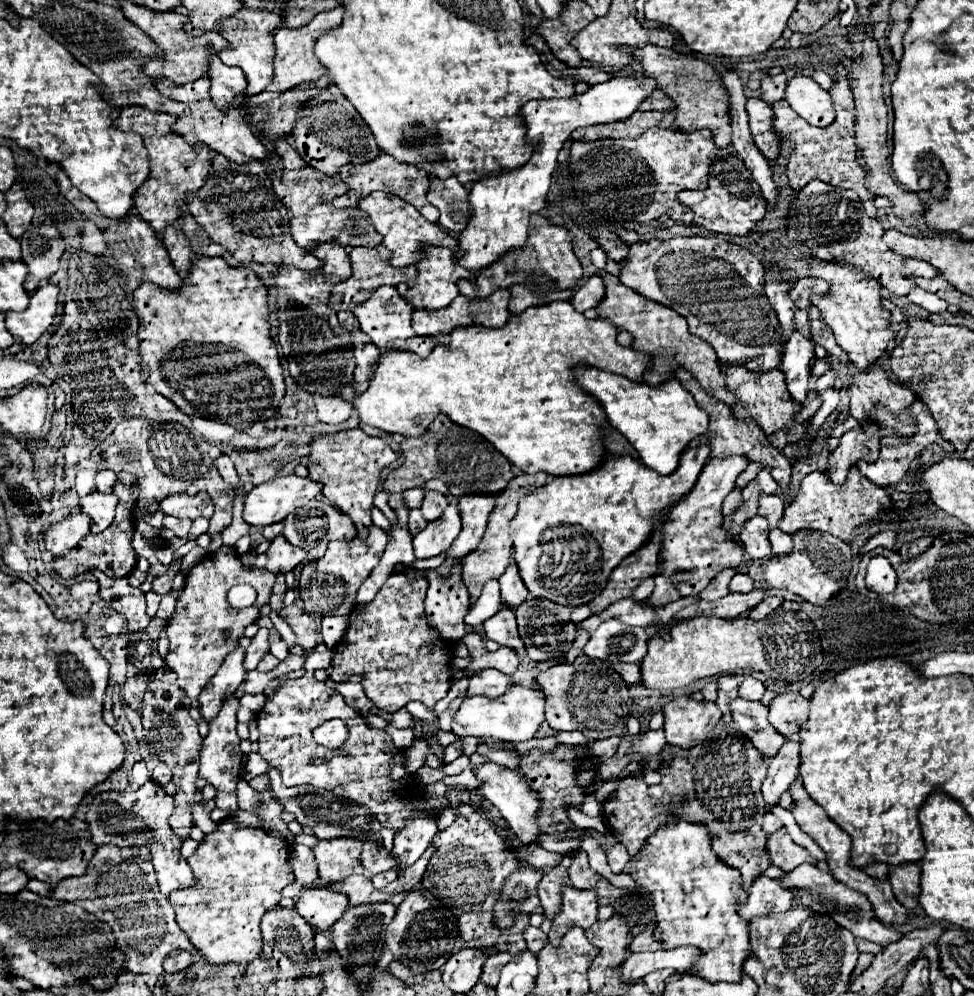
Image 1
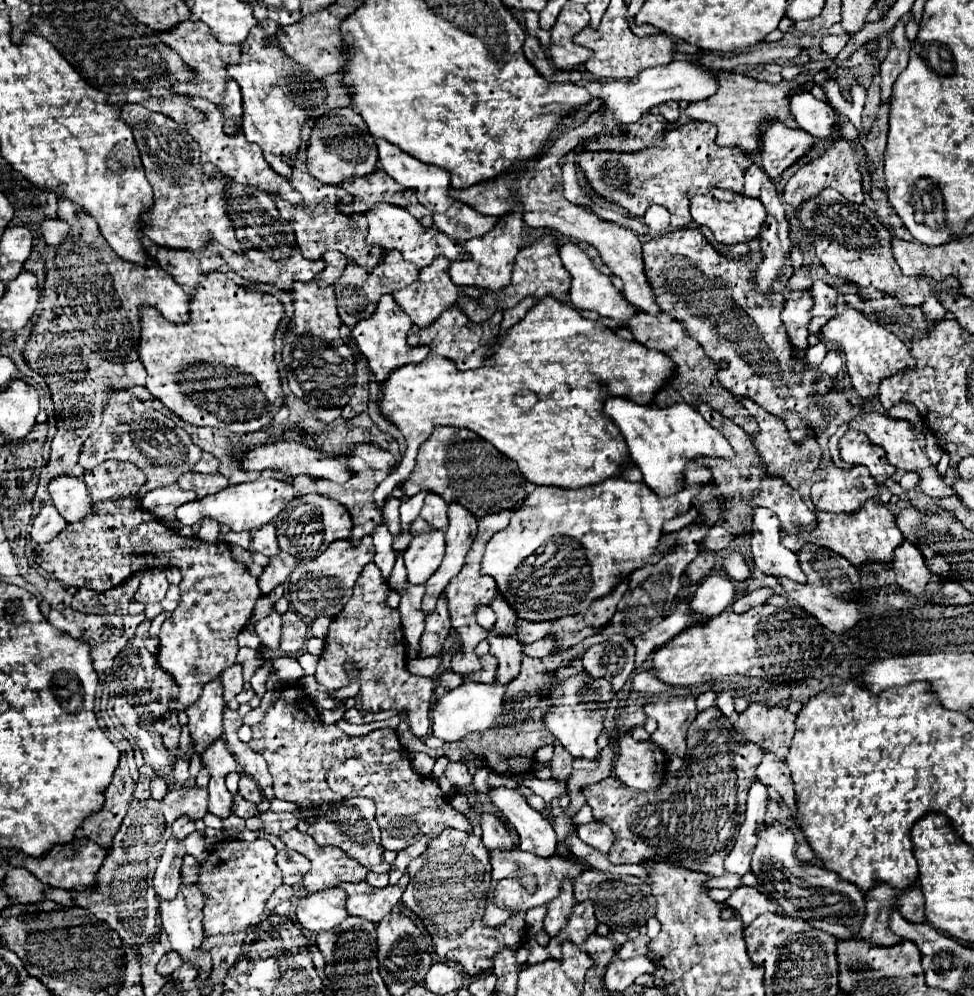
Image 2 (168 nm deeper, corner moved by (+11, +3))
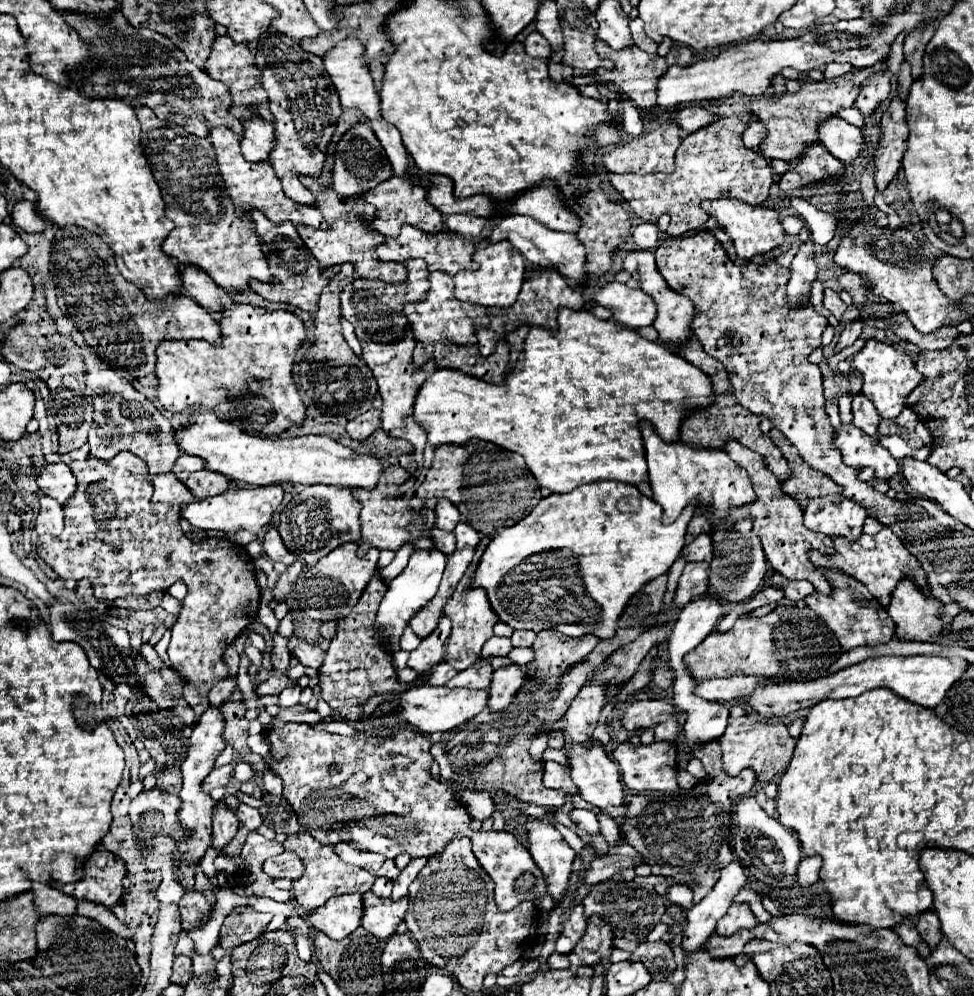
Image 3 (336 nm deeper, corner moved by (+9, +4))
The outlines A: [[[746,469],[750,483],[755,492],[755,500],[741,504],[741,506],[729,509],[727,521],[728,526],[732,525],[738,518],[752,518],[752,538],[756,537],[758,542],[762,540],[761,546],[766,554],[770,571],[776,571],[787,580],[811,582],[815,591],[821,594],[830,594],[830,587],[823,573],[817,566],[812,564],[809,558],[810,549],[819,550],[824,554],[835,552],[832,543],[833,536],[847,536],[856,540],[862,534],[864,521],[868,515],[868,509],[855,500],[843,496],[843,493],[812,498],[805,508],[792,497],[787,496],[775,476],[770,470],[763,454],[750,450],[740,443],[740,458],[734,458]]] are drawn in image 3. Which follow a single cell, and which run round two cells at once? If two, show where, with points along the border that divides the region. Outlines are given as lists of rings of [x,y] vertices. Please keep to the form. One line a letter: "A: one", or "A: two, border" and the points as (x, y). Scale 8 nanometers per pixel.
A: two, border (803, 508), (803, 523), (831, 537)

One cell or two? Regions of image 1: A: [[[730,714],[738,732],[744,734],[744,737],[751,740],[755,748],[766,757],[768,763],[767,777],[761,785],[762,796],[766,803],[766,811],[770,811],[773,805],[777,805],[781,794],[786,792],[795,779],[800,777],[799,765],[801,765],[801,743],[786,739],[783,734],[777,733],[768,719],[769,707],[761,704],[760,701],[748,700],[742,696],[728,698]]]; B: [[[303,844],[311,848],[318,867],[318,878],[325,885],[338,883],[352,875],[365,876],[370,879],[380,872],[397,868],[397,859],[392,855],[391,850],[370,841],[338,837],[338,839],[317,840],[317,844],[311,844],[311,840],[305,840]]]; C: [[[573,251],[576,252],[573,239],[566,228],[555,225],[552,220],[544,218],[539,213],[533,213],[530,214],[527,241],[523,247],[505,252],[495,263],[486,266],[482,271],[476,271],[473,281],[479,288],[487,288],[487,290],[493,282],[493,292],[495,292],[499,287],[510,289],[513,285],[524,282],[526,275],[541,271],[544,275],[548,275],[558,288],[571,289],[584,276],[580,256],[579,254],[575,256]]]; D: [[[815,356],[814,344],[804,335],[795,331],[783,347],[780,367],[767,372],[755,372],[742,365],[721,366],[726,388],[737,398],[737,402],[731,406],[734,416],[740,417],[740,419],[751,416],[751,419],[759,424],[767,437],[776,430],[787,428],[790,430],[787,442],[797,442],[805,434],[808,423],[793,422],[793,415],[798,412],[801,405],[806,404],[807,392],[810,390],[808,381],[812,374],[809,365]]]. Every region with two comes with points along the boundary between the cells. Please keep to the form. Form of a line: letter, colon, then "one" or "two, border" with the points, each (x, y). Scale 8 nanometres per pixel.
A: two, border (785, 738), (774, 755), (766, 757)
B: one
C: one
D: two, border (780, 366), (785, 377), (785, 387), (790, 395), (790, 399), (795, 404), (800, 405)

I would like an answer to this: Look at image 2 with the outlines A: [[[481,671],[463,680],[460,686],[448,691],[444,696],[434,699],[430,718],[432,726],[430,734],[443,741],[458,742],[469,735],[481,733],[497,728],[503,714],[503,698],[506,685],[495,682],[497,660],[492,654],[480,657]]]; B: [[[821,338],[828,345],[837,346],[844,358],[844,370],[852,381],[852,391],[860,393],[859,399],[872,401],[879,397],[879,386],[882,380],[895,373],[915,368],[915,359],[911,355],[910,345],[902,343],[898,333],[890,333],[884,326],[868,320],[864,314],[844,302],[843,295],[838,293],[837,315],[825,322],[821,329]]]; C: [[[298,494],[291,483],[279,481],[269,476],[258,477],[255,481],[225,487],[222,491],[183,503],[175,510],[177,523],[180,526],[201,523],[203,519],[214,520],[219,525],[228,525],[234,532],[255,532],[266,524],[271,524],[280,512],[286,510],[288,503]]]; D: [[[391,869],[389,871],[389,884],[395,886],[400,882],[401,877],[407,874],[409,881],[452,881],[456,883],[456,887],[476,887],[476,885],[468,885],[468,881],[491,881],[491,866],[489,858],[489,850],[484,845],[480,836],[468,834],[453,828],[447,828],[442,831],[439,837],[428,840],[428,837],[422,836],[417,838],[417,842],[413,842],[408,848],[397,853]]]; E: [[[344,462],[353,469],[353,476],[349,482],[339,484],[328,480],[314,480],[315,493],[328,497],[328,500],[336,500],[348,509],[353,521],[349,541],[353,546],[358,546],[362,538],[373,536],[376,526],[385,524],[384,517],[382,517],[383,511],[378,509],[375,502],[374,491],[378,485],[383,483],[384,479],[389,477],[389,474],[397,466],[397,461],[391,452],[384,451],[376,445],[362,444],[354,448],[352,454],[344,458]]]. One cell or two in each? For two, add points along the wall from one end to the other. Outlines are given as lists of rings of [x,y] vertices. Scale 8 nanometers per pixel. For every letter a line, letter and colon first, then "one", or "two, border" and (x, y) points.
A: two, border (464, 679), (485, 683), (495, 682)
B: one
C: one
D: two, border (429, 840), (425, 849), (408, 864), (406, 868), (407, 873)
E: one

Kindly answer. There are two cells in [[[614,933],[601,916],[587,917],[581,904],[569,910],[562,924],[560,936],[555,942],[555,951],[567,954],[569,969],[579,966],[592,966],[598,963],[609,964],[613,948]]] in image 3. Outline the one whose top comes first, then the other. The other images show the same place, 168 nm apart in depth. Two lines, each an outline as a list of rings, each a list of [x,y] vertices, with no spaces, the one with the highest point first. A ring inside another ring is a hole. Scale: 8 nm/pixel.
[[[581,904],[573,905],[563,921],[560,936],[555,942],[555,951],[559,954],[568,954],[582,938],[586,925],[587,915],[584,913],[583,906]]]
[[[601,916],[587,917],[586,930],[574,948],[567,954],[569,969],[576,970],[579,966],[592,966],[598,963],[609,964],[610,952],[613,948],[614,933]]]

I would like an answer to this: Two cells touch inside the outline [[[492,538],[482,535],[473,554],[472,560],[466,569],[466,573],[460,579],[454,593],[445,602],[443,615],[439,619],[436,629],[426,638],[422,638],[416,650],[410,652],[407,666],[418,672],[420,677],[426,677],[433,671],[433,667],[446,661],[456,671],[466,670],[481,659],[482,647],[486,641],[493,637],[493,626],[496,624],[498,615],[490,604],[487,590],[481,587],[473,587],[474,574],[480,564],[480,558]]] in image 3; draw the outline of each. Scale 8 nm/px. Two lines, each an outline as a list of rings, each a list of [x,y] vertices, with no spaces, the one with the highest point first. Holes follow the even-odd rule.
[[[482,535],[466,573],[460,579],[454,593],[451,593],[443,608],[443,615],[451,620],[451,633],[444,653],[444,661],[456,671],[466,670],[478,659],[481,659],[482,647],[486,641],[493,637],[493,626],[499,621],[498,615],[494,613],[490,604],[487,590],[473,587],[474,574],[478,569],[478,564],[480,564],[480,558],[491,541],[492,538]]]
[[[441,615],[436,629],[426,638],[422,638],[416,650],[410,652],[407,666],[418,672],[420,677],[426,677],[433,667],[444,661],[444,653],[451,633],[451,620]]]

